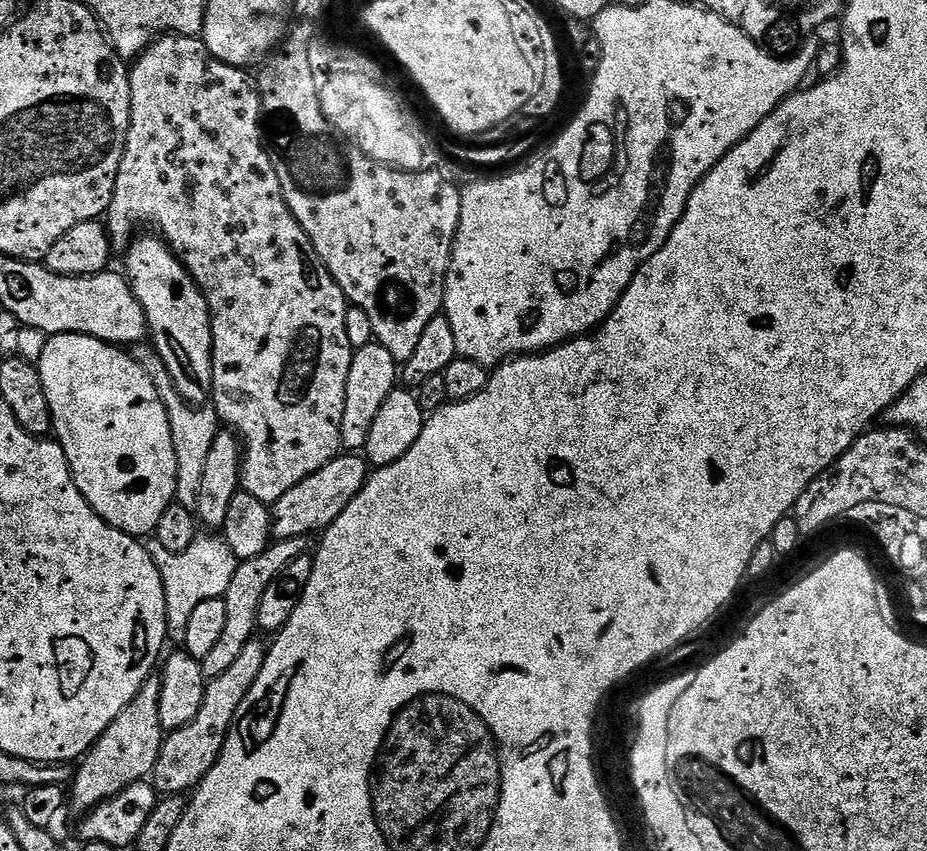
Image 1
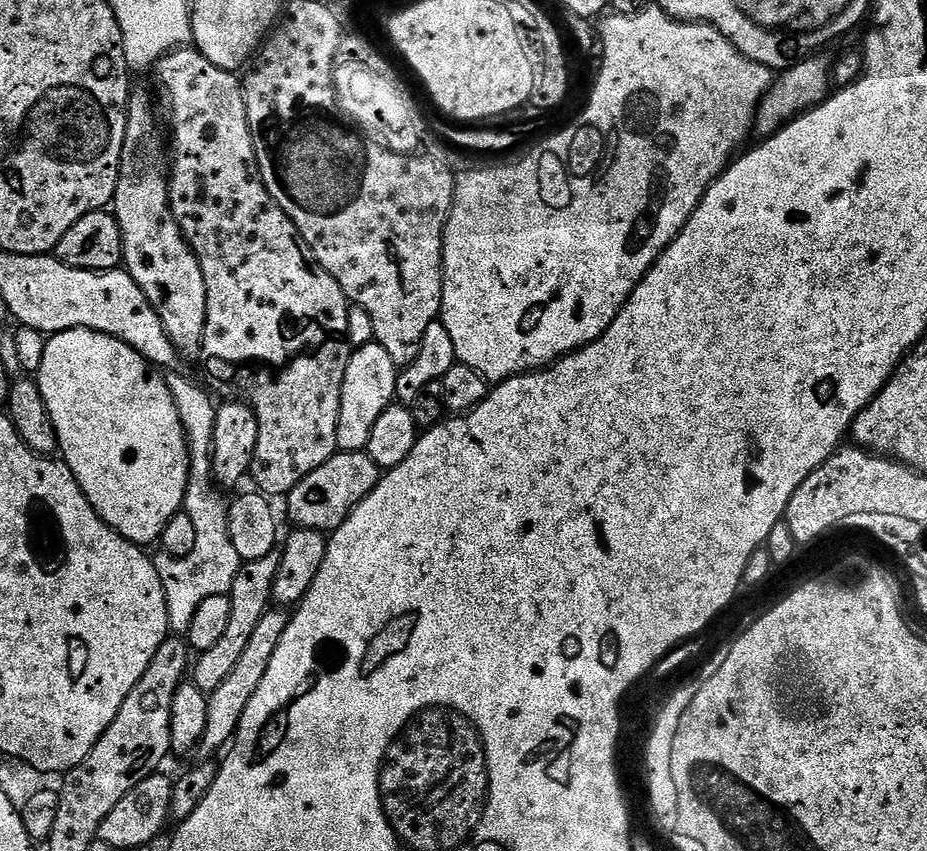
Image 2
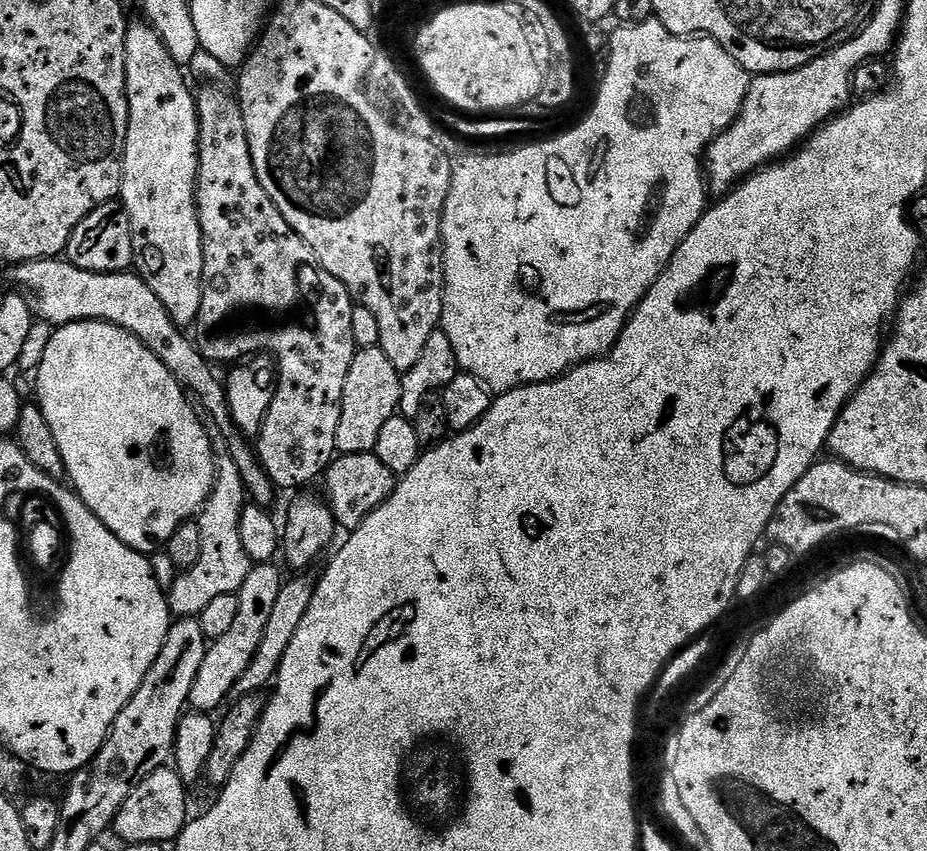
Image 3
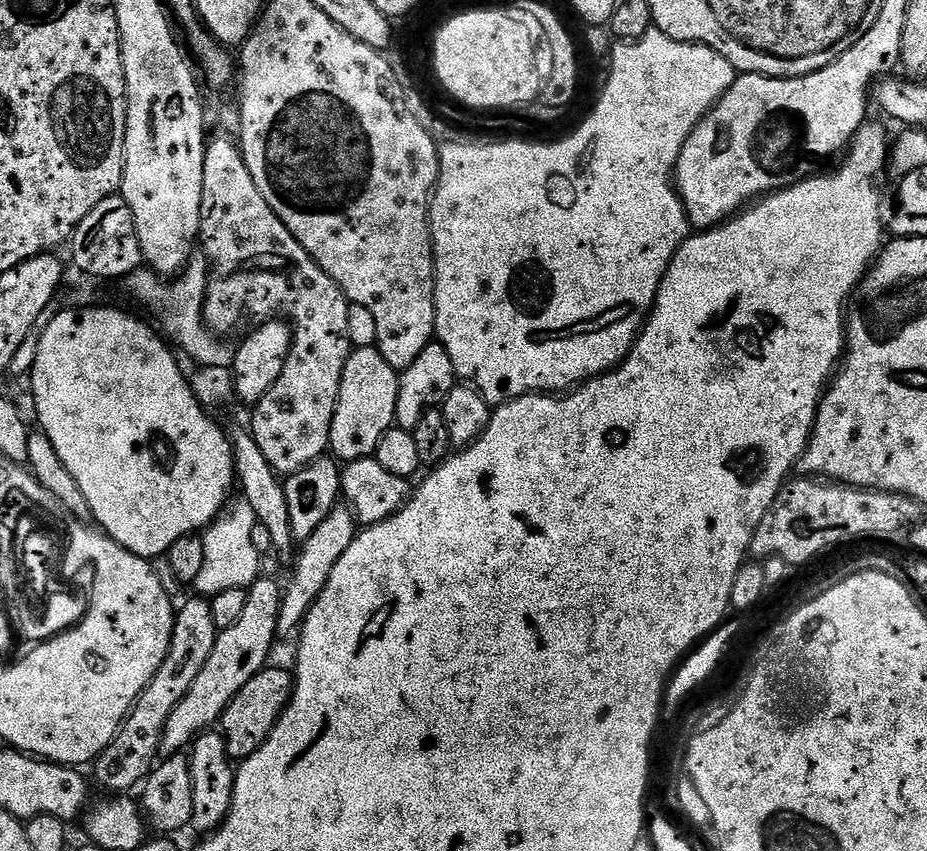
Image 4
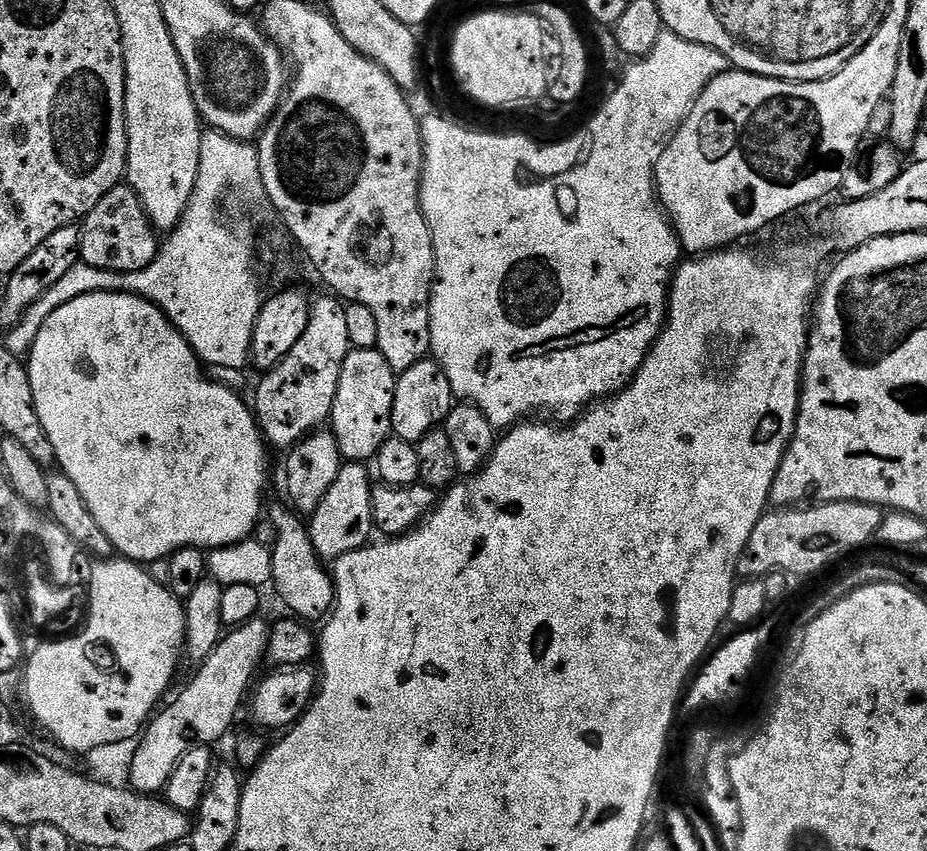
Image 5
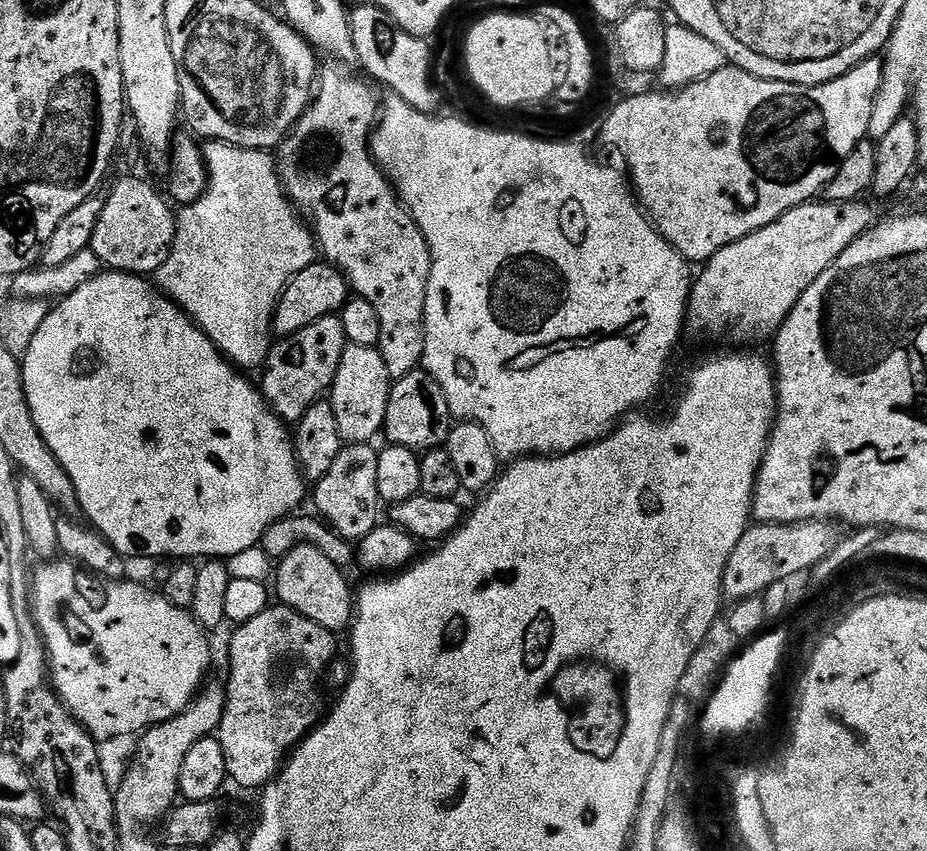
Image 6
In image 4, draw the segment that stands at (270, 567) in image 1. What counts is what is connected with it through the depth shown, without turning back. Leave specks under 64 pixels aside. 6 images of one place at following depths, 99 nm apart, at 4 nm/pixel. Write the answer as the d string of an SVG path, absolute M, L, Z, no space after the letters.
M261 578L247 589L246 606L234 626L219 629L216 633L214 650L210 650L210 658L206 658L206 666L202 666L198 678L194 678L194 686L186 690L186 698L174 706L174 714L166 722L166 730L162 734L161 749L168 754L180 754L191 745L202 732L219 725L220 715L230 706L234 694L250 682L256 674L269 663L268 655L272 652L272 643L278 640L278 614L280 613L281 585L272 580Z

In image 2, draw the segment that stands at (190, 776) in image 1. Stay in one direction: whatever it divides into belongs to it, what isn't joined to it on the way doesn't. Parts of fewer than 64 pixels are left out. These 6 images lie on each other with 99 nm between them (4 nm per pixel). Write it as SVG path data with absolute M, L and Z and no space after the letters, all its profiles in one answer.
M284 610L267 612L262 618L262 622L258 622L257 628L254 629L254 635L250 637L250 643L246 645L242 659L235 664L234 670L230 670L230 675L222 681L222 686L218 686L218 690L214 690L208 696L206 730L198 745L198 752L204 755L201 757L212 758L219 748L224 750L231 745L242 714L246 710L246 706L250 706L250 698L254 698L255 692L258 691L262 677L266 675L266 669L270 666L270 658L274 658L274 650L278 650L278 642L282 642L282 634L286 634L289 619L289 613Z

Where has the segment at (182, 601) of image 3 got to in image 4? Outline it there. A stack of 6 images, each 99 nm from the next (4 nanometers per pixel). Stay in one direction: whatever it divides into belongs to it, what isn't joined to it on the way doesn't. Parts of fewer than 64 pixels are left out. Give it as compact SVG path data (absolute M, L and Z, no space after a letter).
M236 498L225 507L224 511L203 529L204 557L202 571L199 572L194 588L204 598L223 594L226 590L249 589L255 580L261 579L260 560L262 554L254 550L254 526L256 515L250 502Z

